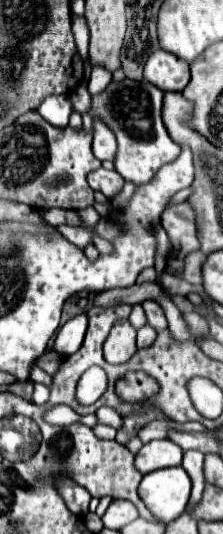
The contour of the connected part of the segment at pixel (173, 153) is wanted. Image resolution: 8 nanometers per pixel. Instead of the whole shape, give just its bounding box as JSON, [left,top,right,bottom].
[90,83,180,185]

